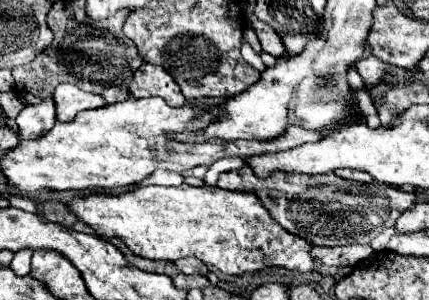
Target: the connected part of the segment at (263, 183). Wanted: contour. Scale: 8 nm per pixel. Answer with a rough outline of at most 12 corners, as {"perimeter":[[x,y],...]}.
{"perimeter":[[225,172],[287,232],[315,246],[369,244],[405,210],[391,198]]}

